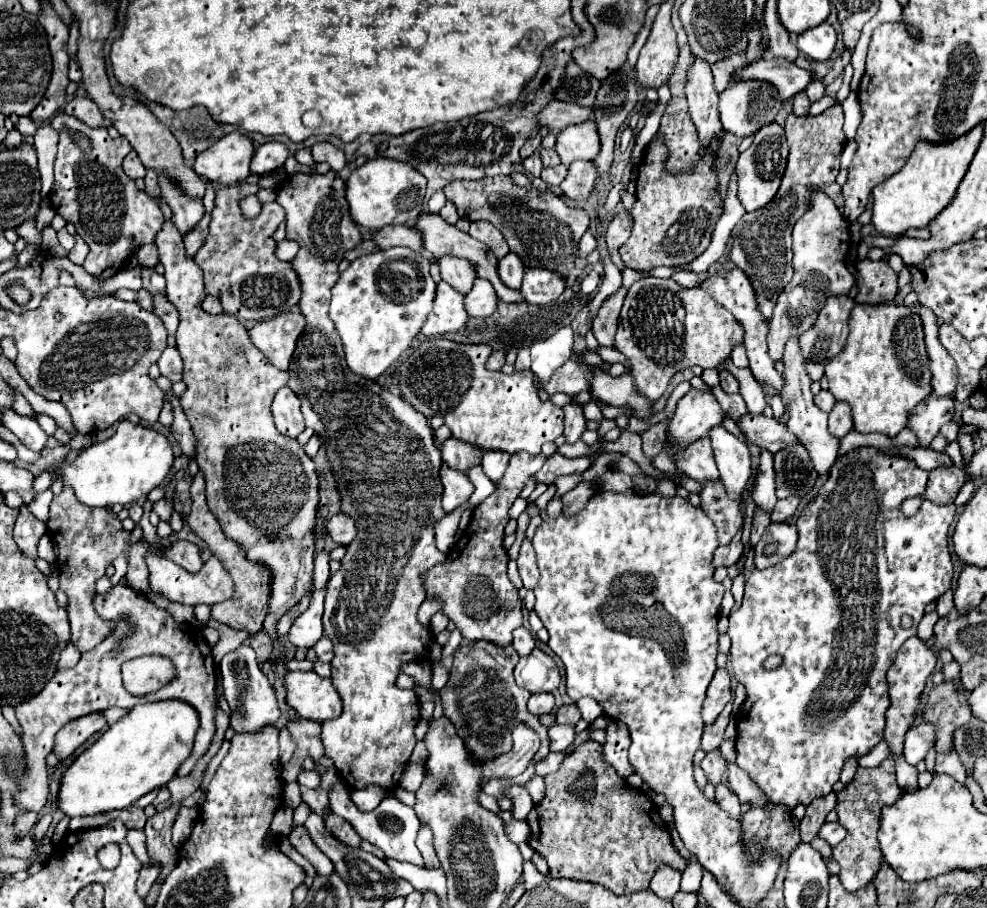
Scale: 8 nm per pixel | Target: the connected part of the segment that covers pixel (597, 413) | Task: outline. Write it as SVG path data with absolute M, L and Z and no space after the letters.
M591 399L584 407L583 413L586 420L594 420L600 422L604 419L601 409L598 407L596 401Z

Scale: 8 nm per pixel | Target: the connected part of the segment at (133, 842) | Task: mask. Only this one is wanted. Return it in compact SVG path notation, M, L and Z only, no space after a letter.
M128 831L128 835L126 835L126 843L132 847L134 855L138 857L138 861L142 865L146 865L146 861L150 861L148 853L146 853L146 843L144 841L146 841L144 831Z

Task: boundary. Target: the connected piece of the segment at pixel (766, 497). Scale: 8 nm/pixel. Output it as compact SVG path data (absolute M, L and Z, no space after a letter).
M762 449L760 457L760 475L756 479L754 489L754 503L766 511L770 511L776 505L776 483L774 483L774 465L772 465L772 453Z

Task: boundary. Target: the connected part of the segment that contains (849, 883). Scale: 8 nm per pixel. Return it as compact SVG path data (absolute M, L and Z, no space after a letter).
M882 761L880 767L868 769L868 767L858 767L854 779L838 793L838 803L836 803L836 813L840 825L846 827L848 835L840 841L840 845L834 847L834 859L840 863L840 881L844 889L856 891L864 885L870 883L870 879L876 875L880 869L880 847L878 847L878 817L880 817L880 807L896 803L904 791L896 785L894 779L894 763Z

